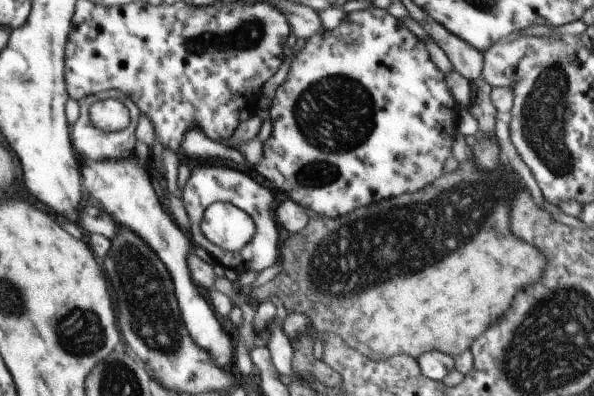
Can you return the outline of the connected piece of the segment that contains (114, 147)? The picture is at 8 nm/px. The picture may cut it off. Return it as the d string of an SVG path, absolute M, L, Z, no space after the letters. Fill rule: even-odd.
M105 91L102 93L92 94L88 97L82 98L79 101L81 107L80 117L76 120L76 123L72 126L72 139L76 148L77 154L81 162L90 163L99 159L124 159L129 158L133 152L135 152L135 146L137 146L136 130L142 115L142 110L137 106L133 99L129 98L128 95L123 94L121 91ZM105 99L117 99L127 105L130 110L132 123L120 133L108 133L100 128L97 128L93 124L90 117L90 108L95 102Z

